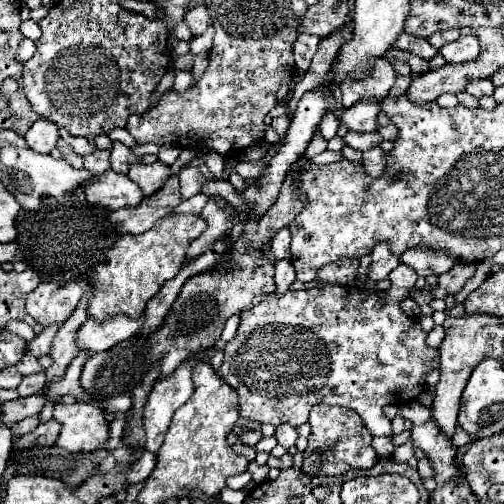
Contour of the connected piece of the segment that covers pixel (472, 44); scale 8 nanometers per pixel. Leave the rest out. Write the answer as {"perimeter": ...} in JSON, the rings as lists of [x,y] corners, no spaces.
{"perimeter":[[[468,35],[468,37],[460,37],[454,43],[448,43],[440,49],[440,53],[444,55],[444,59],[448,63],[466,63],[466,61],[476,61],[480,55],[480,41],[476,39],[476,35]]]}

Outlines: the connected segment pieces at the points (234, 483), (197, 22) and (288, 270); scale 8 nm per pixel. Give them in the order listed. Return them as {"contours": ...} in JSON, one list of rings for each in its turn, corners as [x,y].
{"contours":[[[[246,471],[244,474],[230,476],[226,479],[226,485],[233,490],[240,490],[252,481],[252,475]]],[[[196,5],[192,7],[186,15],[184,15],[184,21],[188,23],[192,35],[202,35],[208,27],[208,13],[206,13],[206,7],[204,5]]],[[[286,259],[278,261],[274,267],[276,267],[276,275],[274,275],[274,279],[276,279],[276,295],[284,295],[296,280],[296,271],[291,261],[286,261]]]]}

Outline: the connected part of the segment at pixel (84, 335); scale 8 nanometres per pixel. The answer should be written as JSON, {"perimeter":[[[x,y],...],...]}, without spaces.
{"perimeter":[[[112,315],[102,323],[88,319],[84,327],[80,327],[78,331],[78,347],[88,349],[90,353],[106,351],[112,345],[138,335],[142,325],[144,325],[144,315],[140,319],[130,319],[126,315]]]}

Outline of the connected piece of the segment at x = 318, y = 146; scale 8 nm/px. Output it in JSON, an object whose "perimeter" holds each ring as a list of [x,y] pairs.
{"perimeter":[[[316,133],[316,135],[312,137],[312,141],[310,141],[310,145],[308,145],[308,151],[306,151],[306,157],[304,157],[304,161],[306,161],[306,167],[310,165],[312,157],[316,157],[316,155],[318,155],[318,153],[322,153],[322,151],[326,151],[326,139],[324,139],[320,133]]]}

